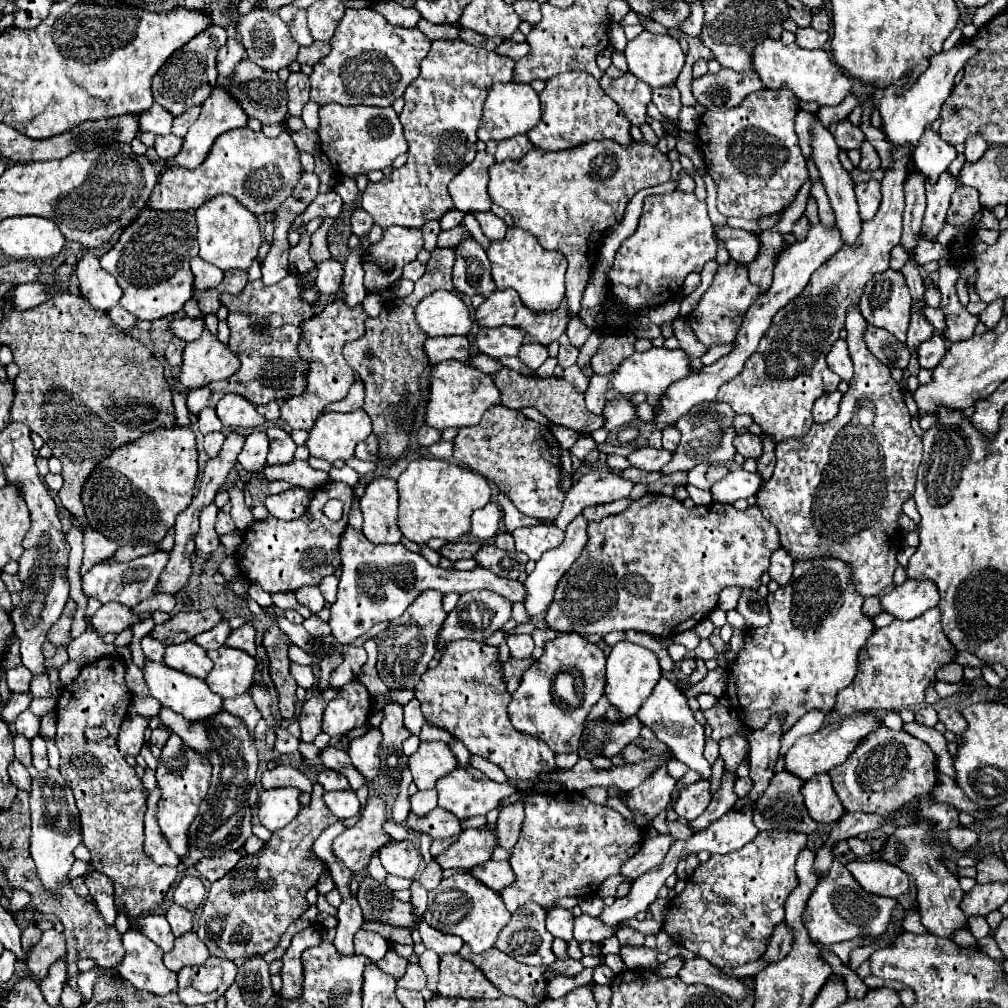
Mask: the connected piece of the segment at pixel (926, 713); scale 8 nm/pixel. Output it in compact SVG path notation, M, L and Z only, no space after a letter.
M922 707L916 711L916 721L926 725L926 727L934 727L938 723L938 717L936 717L936 711L932 707Z

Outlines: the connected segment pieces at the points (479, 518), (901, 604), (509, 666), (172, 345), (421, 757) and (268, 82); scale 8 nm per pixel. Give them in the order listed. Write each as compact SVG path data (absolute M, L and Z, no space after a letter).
M488 503L486 507L478 509L470 517L470 535L476 539L492 539L500 529L502 513L496 503Z
M904 581L880 599L882 611L894 619L910 621L938 605L938 589L932 581Z
M508 659L504 663L504 677L506 677L506 687L508 693L512 693L522 679L522 673L534 663L534 659Z
M172 337L172 339L170 339L164 357L166 357L166 361L168 361L172 367L180 367L180 365L182 365L184 345L186 345L186 341L182 341L182 339L178 339L178 337Z
M422 741L418 751L408 759L414 783L420 791L432 789L434 783L458 767L458 759L446 743L440 741Z
M242 59L236 65L232 77L222 77L220 75L218 77L218 87L226 89L238 101L238 105L242 105L244 113L248 117L258 119L262 125L282 125L284 117L288 115L288 109L286 109L286 85L278 79L276 73L254 65L250 59Z

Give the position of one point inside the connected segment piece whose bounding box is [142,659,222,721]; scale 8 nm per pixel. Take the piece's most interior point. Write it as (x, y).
(192, 698)

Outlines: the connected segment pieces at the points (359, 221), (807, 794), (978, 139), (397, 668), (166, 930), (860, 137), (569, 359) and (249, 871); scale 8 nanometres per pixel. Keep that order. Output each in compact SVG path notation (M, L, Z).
M356 207L356 209L352 211L352 215L350 215L350 227L352 227L352 231L354 231L358 237L360 237L360 235L368 235L372 223L374 223L374 221L368 217L368 213L366 213L364 209L360 209L360 207Z
M826 773L806 781L802 785L802 795L804 795L804 805L816 823L826 823L826 825L834 823L844 813L844 807Z
M974 133L974 135L968 137L968 141L966 141L964 147L966 147L964 149L966 163L974 163L974 161L978 161L984 155L984 151L988 149L988 143L984 141L984 137L980 133Z
M424 591L416 601L406 609L406 613L388 623L388 627L376 637L378 643L378 673L388 689L414 689L420 681L422 673L428 669L436 653L436 637L446 619L446 611L442 609L444 593Z
M146 915L138 919L138 931L142 931L148 939L152 939L164 953L168 953L174 945L174 933L164 915Z
M848 119L830 125L830 133L834 133L834 139L836 139L838 147L846 149L846 151L848 149L860 149L862 141L866 139L864 133L858 127L854 127Z
M566 334L559 338L559 343L558 364L564 369L576 364L580 350L571 345Z
M314 783L310 803L302 805L298 817L294 817L290 825L274 831L256 855L240 857L238 865L226 873L226 877L212 883L196 931L210 949L210 955L231 961L253 955L263 956L278 945L290 923L294 923L310 907L306 891L314 887L320 875L328 869L326 863L314 855L312 845L326 827L338 821L338 817L326 809L322 793L324 789Z

